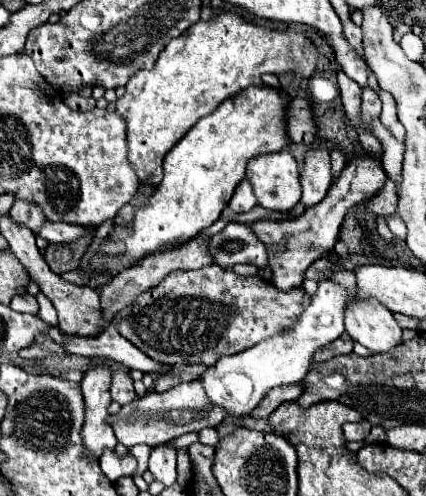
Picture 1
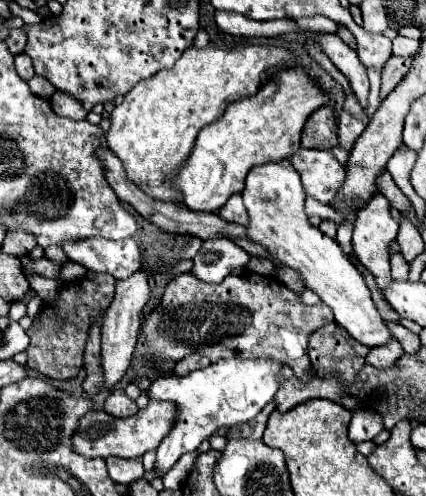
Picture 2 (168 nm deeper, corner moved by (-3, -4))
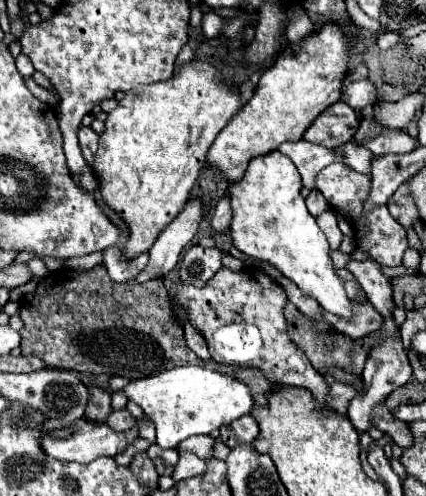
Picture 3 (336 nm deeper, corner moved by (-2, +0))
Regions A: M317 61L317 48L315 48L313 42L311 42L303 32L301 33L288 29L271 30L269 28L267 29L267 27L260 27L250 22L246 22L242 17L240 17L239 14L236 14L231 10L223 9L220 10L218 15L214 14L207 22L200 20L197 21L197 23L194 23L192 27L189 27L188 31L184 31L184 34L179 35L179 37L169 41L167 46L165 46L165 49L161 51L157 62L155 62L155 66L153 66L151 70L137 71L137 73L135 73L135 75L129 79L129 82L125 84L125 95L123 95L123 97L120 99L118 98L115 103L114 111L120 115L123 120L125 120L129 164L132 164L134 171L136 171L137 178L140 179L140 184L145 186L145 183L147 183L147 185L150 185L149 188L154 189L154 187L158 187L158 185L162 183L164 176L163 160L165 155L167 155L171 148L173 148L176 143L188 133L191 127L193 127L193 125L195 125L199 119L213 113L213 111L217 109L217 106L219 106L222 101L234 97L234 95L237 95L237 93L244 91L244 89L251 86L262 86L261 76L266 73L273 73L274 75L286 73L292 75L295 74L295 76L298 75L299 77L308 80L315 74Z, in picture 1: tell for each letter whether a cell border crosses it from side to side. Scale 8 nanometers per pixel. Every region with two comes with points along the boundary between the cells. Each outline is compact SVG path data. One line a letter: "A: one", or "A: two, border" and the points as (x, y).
A: one

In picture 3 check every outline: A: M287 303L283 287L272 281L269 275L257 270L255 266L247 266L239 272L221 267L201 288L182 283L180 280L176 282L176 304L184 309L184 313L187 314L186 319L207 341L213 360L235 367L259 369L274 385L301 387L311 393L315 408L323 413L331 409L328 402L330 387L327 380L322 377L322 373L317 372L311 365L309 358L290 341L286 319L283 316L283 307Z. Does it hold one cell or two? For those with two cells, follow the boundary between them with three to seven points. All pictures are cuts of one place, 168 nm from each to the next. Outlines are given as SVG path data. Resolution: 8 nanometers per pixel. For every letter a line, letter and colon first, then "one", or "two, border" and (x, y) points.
A: one

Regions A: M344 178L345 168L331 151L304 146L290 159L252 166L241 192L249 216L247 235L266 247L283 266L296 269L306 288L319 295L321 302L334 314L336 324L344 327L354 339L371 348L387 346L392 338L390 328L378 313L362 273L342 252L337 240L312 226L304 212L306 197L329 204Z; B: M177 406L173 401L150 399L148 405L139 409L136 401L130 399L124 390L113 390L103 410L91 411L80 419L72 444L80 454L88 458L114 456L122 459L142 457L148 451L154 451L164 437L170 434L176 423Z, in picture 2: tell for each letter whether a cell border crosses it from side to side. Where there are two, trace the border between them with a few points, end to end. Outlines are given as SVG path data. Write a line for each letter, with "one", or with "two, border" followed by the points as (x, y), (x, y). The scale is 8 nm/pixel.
A: two, border (290, 159), (291, 165), (300, 177), (303, 193), (306, 196)
B: two, border (139, 409), (134, 414), (124, 417), (114, 416), (102, 410)

